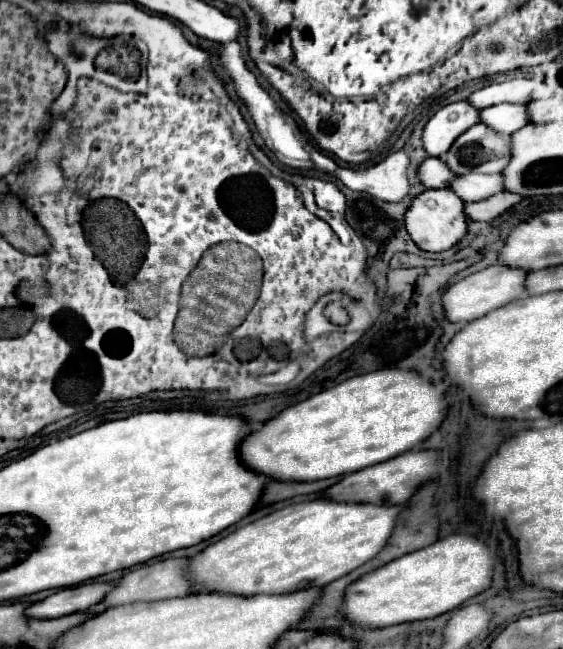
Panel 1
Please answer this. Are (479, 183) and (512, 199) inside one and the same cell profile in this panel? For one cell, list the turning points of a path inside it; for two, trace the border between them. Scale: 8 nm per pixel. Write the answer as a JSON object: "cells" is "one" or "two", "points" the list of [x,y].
{"cells":"two","points":[[464,203],[486,200],[487,198],[489,198],[489,196],[494,196],[495,194],[504,191]]}

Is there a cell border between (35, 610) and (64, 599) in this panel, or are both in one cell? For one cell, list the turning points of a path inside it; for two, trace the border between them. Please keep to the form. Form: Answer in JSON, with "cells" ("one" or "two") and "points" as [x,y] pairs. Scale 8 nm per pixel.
{"cells":"one","points":[[51,608]]}

